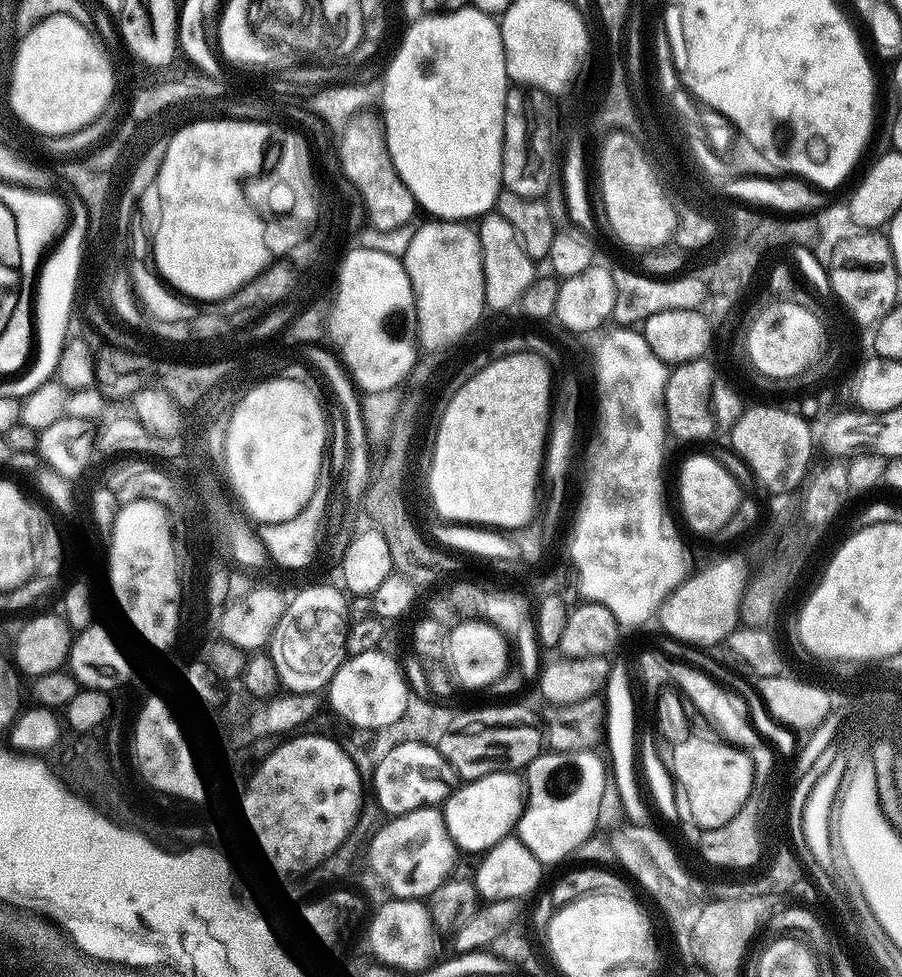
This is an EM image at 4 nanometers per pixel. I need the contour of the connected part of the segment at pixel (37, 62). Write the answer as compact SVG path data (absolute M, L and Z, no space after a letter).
M52 16L38 22L23 40L16 68L13 93L16 110L31 121L31 131L41 132L46 138L70 136L83 130L99 118L109 107L112 91L116 88L116 72L104 53L104 48L92 37L93 29L68 16Z

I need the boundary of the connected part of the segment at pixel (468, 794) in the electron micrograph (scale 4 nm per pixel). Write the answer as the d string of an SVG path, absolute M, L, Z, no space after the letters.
M495 772L461 783L442 805L446 830L461 853L483 854L519 825L525 799L525 781L515 772Z

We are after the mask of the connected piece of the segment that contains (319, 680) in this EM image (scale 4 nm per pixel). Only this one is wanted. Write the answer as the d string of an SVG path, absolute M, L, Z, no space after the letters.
M312 584L287 597L282 618L278 618L278 626L274 626L274 634L268 639L266 653L274 662L279 683L288 687L285 689L289 693L323 693L348 656L349 597L337 588L332 584Z

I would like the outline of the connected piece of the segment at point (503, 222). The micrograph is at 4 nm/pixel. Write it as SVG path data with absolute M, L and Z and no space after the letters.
M493 210L487 216L479 217L478 235L484 263L484 303L496 312L515 309L528 288L538 279L537 265L524 249L524 241L516 233L516 227L499 211Z

